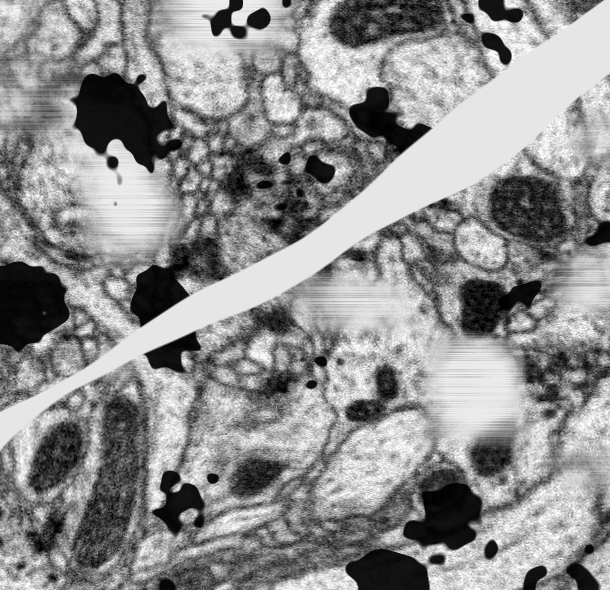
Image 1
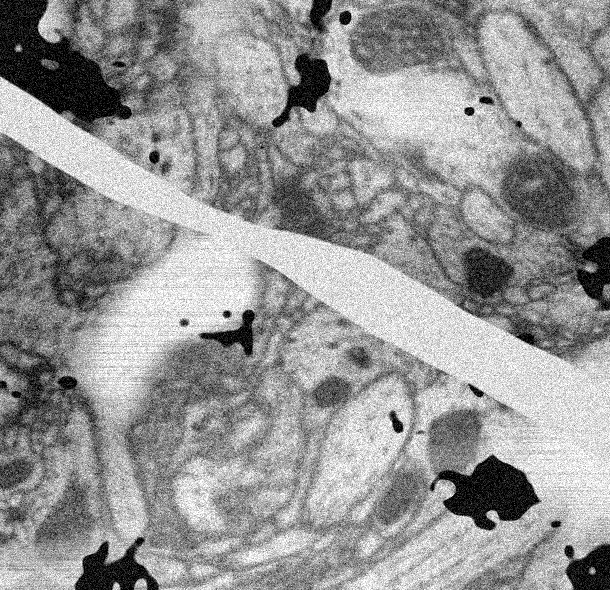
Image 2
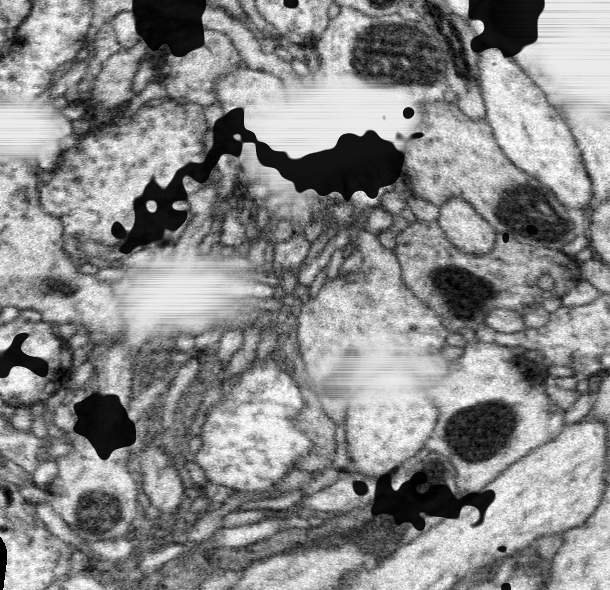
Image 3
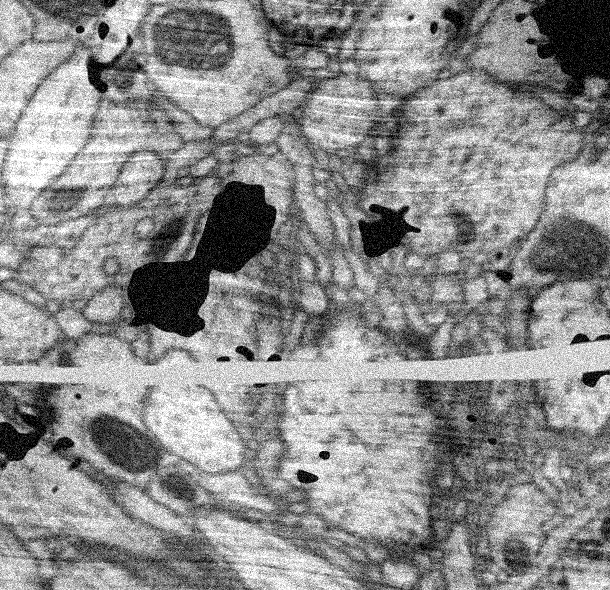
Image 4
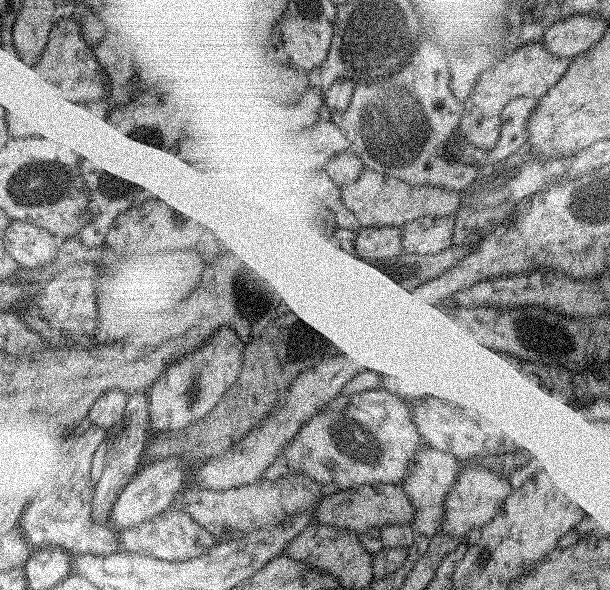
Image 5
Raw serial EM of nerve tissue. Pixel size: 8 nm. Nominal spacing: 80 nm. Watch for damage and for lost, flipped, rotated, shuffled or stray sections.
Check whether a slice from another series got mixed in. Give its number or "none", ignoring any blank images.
5

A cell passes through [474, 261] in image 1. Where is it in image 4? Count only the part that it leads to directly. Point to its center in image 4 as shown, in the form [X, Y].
[140, 175]

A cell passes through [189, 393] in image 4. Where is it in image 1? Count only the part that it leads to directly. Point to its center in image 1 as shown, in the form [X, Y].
[381, 454]

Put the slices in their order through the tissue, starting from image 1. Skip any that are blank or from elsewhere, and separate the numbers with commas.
1, 2, 3, 4

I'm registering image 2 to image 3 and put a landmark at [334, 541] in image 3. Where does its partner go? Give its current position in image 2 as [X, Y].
[292, 585]

